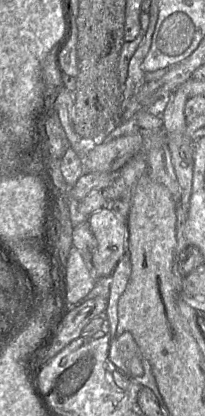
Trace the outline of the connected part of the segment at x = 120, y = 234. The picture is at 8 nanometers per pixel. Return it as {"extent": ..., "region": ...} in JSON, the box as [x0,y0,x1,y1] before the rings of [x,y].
{"extent":[88,207,127,281],"region":[[[104,207],[91,214],[88,223],[98,244],[93,258],[94,276],[97,281],[111,276],[118,261],[127,253],[127,220]]]}

